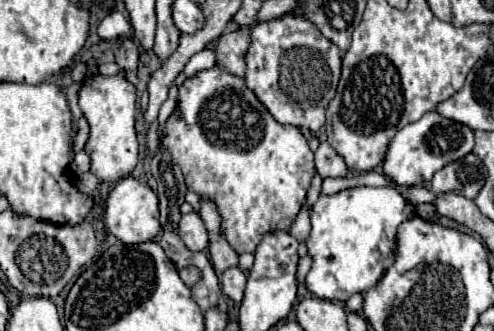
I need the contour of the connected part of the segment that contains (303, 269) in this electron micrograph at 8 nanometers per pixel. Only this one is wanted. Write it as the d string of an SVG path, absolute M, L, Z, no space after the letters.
M310 255L302 257L300 263L298 263L298 291L300 291L300 293L298 293L298 299L304 299L304 297L310 295L310 293L306 291L306 287L304 287L304 279L306 279L310 267L312 267L312 257L310 257Z

